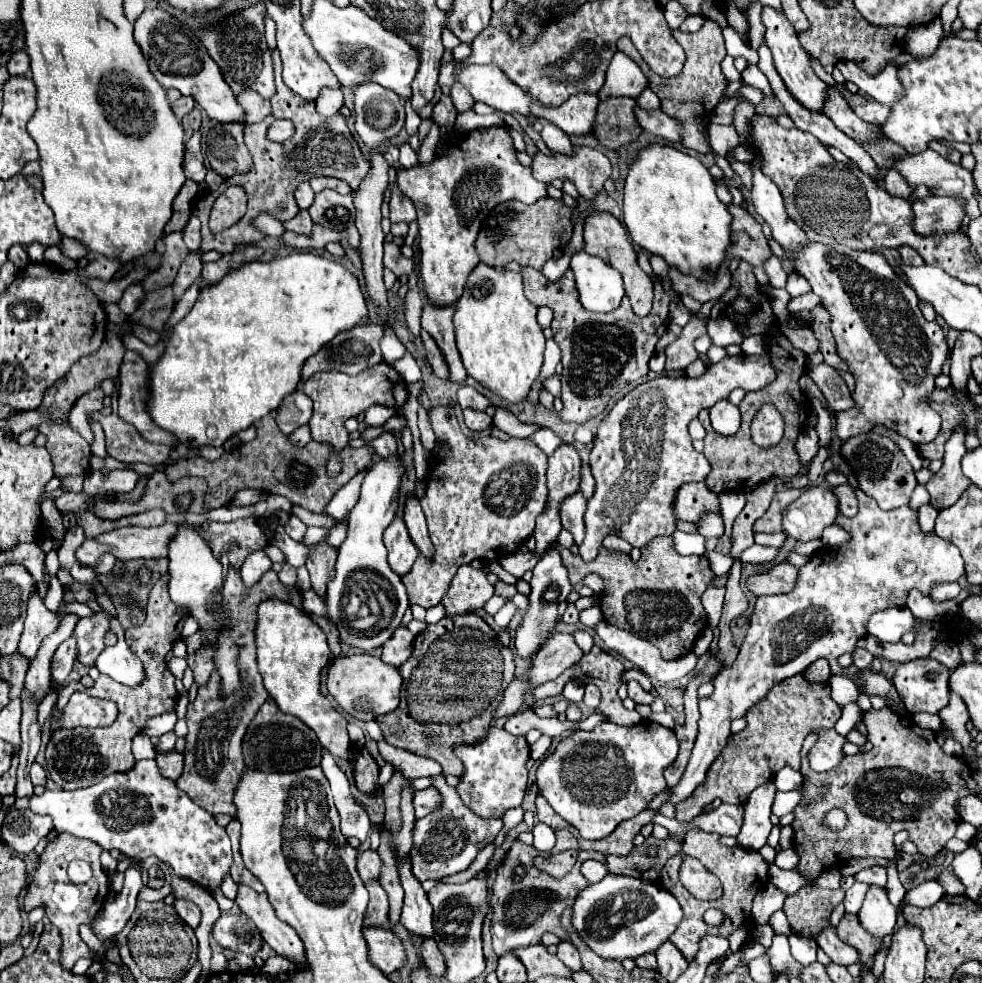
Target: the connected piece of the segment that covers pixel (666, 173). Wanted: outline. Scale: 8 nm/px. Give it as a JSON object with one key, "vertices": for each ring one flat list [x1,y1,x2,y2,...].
{"vertices":[[647,145,637,151,633,161,627,165,625,177,625,205,623,205,623,221,629,229,631,239,651,251,653,255,661,255,667,265,675,265,681,273,695,275,703,281,711,281,717,267,725,259,725,247,729,245,731,235,731,215,727,207,715,195,715,181,709,171,701,165,699,159,669,147,669,145]]}

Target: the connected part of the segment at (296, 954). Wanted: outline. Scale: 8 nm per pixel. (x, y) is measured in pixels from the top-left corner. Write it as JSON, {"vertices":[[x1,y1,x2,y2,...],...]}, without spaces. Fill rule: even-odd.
{"vertices":[[239,885,239,891,237,891,237,897,235,897,235,903,239,907,239,911,253,919,255,927,259,929,263,941,279,955,285,955,297,963,301,963,303,967,307,965,305,961,305,949,303,949,303,943,301,939,297,937,295,929,291,929,287,923,279,921,275,917,275,911,273,907,269,905,267,901,267,895,259,895,257,891,253,891,251,887,245,887,245,885]]}

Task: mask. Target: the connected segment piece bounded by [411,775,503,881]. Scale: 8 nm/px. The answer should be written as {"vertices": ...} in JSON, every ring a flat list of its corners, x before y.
{"vertices":[[443,775,431,777,431,787,437,787,437,791,441,791,443,801,437,811,429,813,423,819,417,819,413,829,411,863,413,863,413,875,419,881,443,879,459,871,465,871,473,863,477,853,489,843,493,843,499,831,503,829,501,819,481,819,473,811,469,811,459,799,455,787,449,787,445,783]]}

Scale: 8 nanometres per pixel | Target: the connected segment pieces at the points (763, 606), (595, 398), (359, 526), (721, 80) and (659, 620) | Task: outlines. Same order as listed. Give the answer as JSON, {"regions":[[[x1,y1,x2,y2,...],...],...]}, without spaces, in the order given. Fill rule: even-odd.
{"regions":[[[855,487,855,495,859,513,851,519,843,515,835,519,851,539,839,547,823,547,813,553,807,565,799,569,793,591,757,599,747,637,735,663,713,679,713,695,709,699,699,699,701,719,693,755,667,803,673,801,675,805,691,795,705,779,713,759,727,745,731,721,743,717,775,683,805,671,817,659,827,659,833,675,843,675,845,669,837,665,837,657,855,651,855,643,867,633,865,625,873,611,893,605,905,607,911,589,929,595,935,585,953,583,965,575,959,549,941,539,935,531,925,533,919,525,917,509,905,505,901,509,883,511,877,501,859,487]],[[523,267,523,283,525,283,525,297,533,303,533,305,547,305,553,309,555,317,551,323,553,329,553,337,555,343,559,346,563,353,563,373,561,373,561,399,563,399,563,409,561,409,561,417,563,421,573,421,573,423,583,423,589,421,591,417,599,415,605,409,605,403,611,399,611,391,617,389,621,385,621,375,623,375,623,383,633,383,641,377,647,375,649,371,649,359,655,351,655,345,659,341,659,329,667,329,669,327,669,305,671,305,671,293,667,293,663,289,663,281,659,275,651,277,653,287,655,287,655,297,653,297,653,309,651,315,647,315,645,319,637,319,635,313,631,311,629,299,625,295,625,299,621,301,621,307,617,307,617,311,599,315,599,313,587,313,579,299,577,299,577,291,575,291,575,281,571,277,571,271,567,271,559,281,549,281,547,277,543,277,543,273,531,269,531,267]],[[397,453,391,459,369,467,361,485,359,503,349,515,347,539,339,547,335,571,327,583,327,619,333,621,345,645,361,651,381,647,385,639,389,639,389,635,393,635,393,631,401,625,403,613,409,607,407,591,401,583,401,577,389,567,387,549,383,545,383,531,397,513,401,477,403,463,397,459]],[[707,19,705,25,697,31,697,33,683,33,679,29,671,31,673,37,677,39,677,43,683,43,683,49,687,53,687,61,685,61,685,67,683,67,683,73,675,79,663,79,655,73,649,73,649,67,645,65,645,61,641,59,639,51,635,49,635,45,631,43,629,37,621,37,617,47,629,55,639,67,641,71,647,75,649,79,649,87,657,93,657,97,661,99,661,109,667,113,667,115,673,115,673,119,677,119,681,123,681,131,685,131,685,135,681,135,681,143,685,145,687,149,693,149,699,151,699,153,707,154,711,151,709,145,707,145,707,125,701,125,697,123,699,119,707,119,711,115,711,111,717,107,717,103,723,99,727,87,729,87,729,81,727,77,723,75,721,71,721,51,725,51,725,43,723,43,723,35,721,35,721,27]],[[661,537,661,539,655,539,653,543,649,543,643,549,639,561,633,561,629,553,611,551,605,547,601,547,597,559,591,563,583,563,579,555,573,555,571,551,567,551,559,545,557,545,557,551,565,563,565,569,569,571,569,577,571,577,571,573,587,571,587,573,597,573,605,581,605,591,601,593,601,609,603,609,605,619,611,625,617,625,621,629,627,629,627,631,651,641,655,647,659,647,663,659,679,659,683,655,687,655,693,649,695,639,707,627,707,615,705,615,705,609,701,605,701,595,709,587,709,583,715,579,711,565,707,561,707,557,697,557,697,555,681,557,681,555,677,555,673,549,673,541,669,537]]]}

